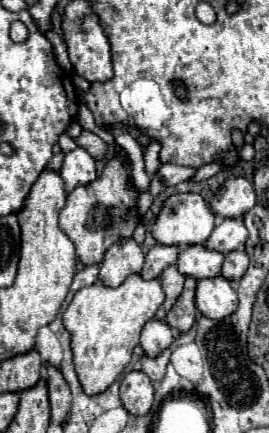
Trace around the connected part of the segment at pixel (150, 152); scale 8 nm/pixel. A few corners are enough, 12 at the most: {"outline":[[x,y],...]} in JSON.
{"outline":[[160,143],[144,145],[144,169],[154,175],[162,165],[158,161]]}

